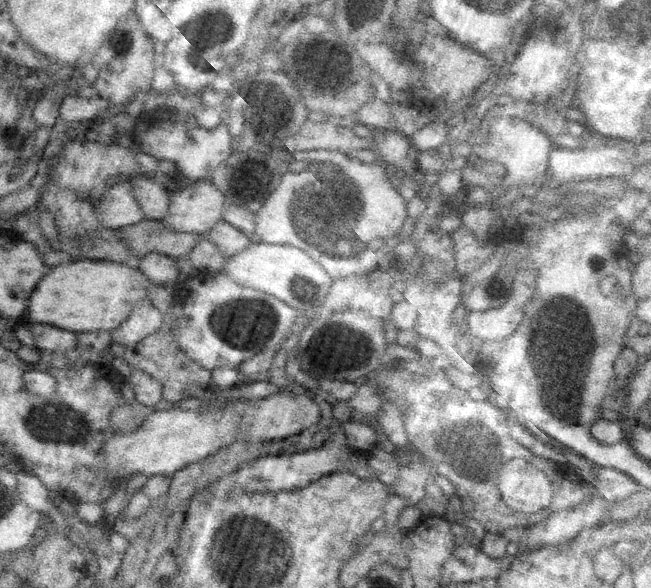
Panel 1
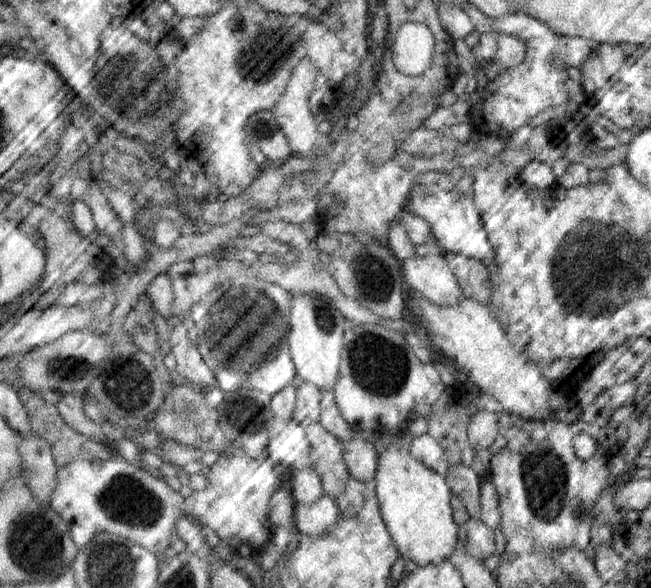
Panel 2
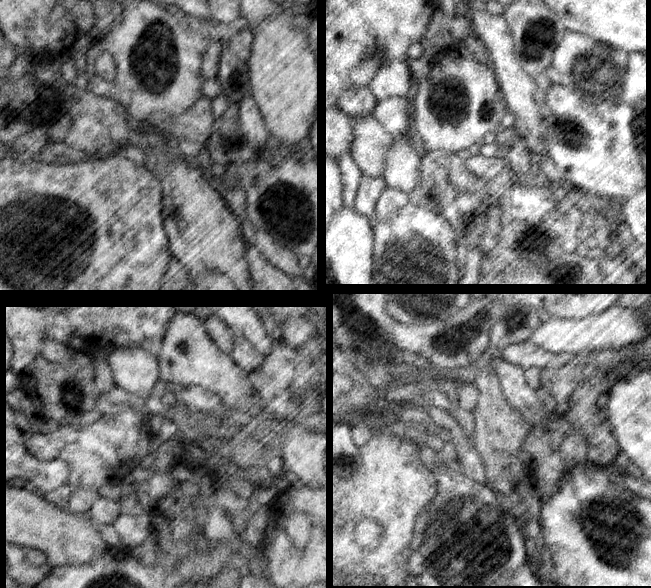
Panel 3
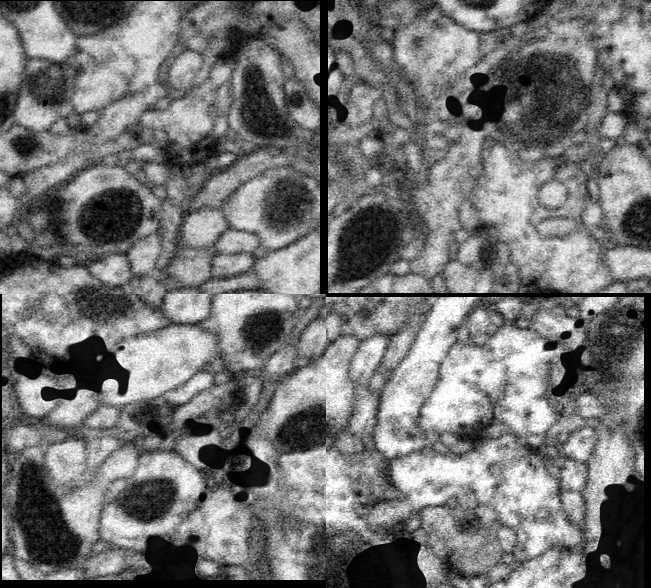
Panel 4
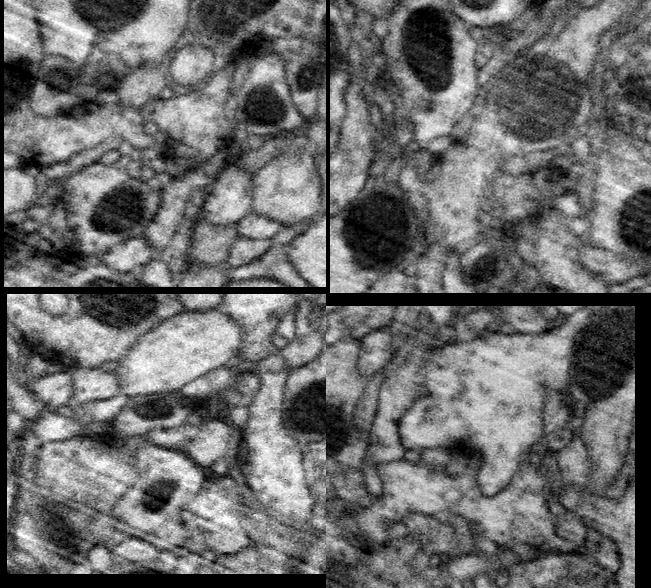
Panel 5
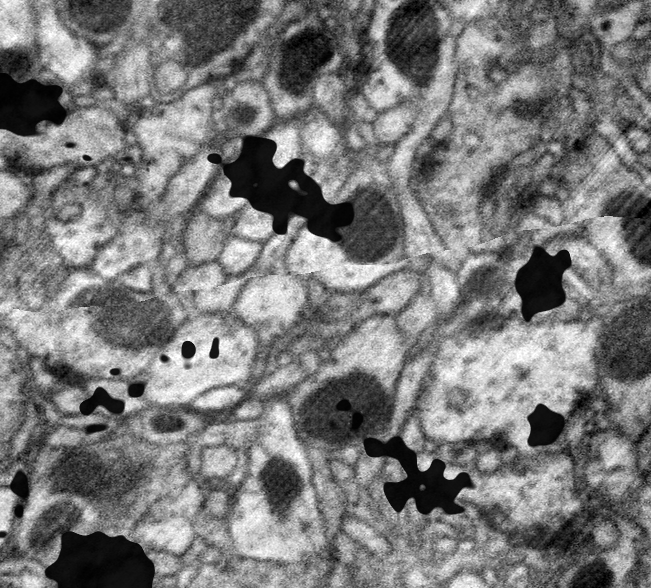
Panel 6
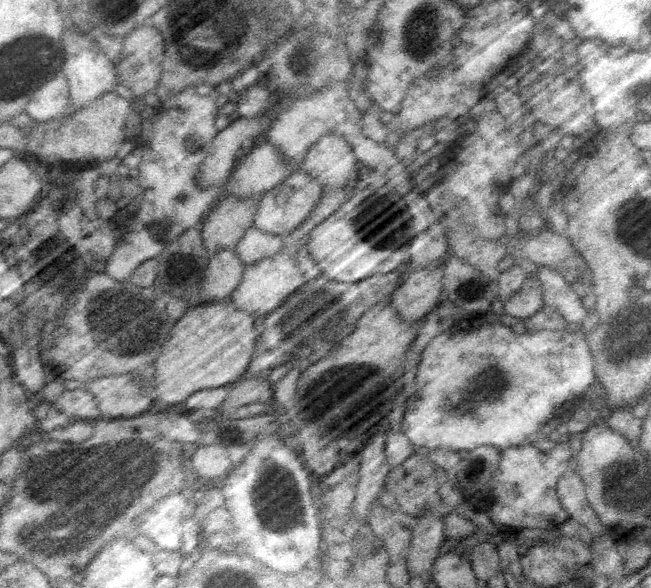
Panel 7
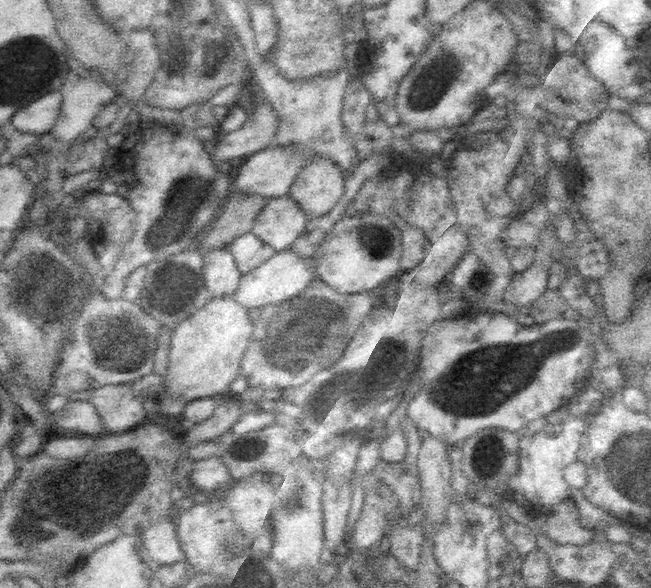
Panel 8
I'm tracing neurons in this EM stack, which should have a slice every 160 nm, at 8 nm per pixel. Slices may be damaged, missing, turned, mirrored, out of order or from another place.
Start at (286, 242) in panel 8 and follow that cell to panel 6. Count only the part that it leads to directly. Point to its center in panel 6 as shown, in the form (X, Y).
(261, 219)

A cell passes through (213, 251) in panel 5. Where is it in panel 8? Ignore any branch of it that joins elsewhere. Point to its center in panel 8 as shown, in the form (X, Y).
(240, 211)

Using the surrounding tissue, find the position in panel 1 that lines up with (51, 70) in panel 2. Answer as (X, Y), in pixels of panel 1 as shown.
(635, 130)

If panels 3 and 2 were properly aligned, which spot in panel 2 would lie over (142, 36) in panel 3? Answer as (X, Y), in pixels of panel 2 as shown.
(558, 496)

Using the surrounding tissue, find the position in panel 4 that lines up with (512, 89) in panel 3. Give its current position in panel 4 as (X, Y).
(83, 158)

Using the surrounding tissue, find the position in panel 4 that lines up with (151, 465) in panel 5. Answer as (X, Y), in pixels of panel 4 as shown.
(146, 471)

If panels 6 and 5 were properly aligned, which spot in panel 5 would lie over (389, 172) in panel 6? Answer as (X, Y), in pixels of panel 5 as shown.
(404, 170)

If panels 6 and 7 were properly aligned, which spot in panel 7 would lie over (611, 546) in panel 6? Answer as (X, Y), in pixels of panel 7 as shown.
(600, 547)

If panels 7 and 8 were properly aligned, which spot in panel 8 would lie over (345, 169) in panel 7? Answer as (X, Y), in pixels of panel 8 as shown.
(336, 183)

